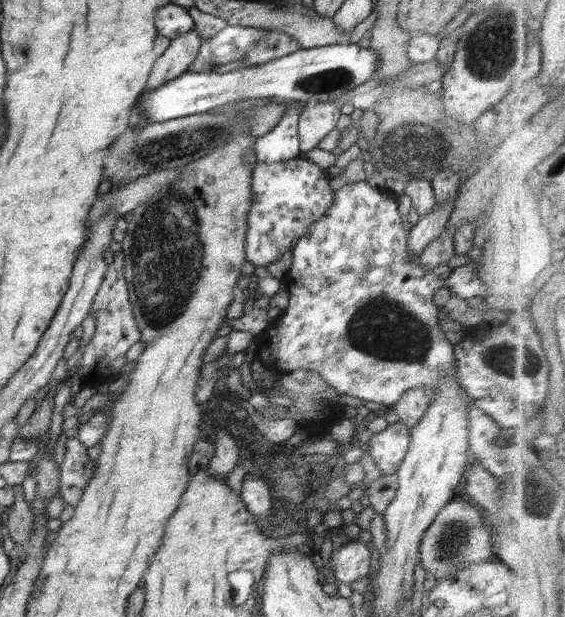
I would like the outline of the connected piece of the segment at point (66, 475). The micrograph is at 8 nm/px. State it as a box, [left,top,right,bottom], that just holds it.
[59,438,95,507]

